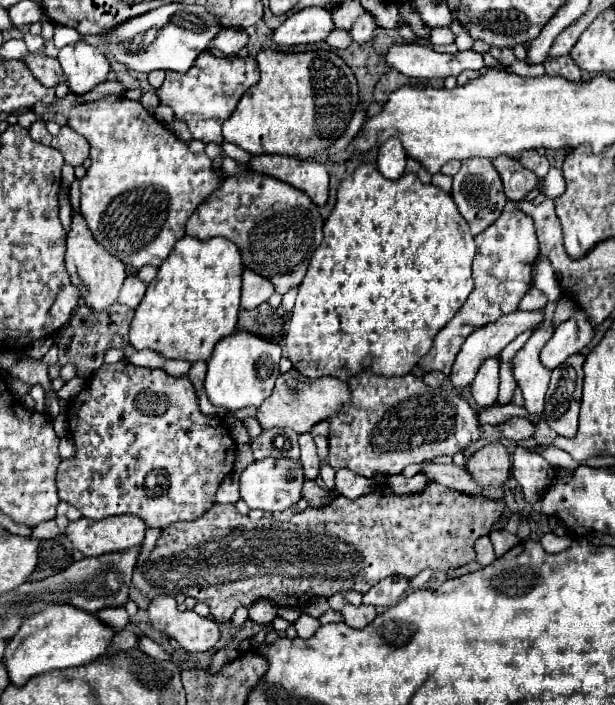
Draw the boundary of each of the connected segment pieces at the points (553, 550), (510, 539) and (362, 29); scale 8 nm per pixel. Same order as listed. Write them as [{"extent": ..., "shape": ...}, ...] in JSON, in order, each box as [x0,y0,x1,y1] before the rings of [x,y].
[{"extent":[540,532,572,554],"shape":[[[548,532],[548,534],[544,534],[544,536],[540,538],[540,542],[542,542],[542,548],[544,548],[548,554],[558,554],[558,552],[566,550],[566,548],[572,544],[572,538],[570,538],[570,536],[556,536],[556,534]]]},{"extent":[490,530,520,558],"shape":[[[494,530],[494,532],[490,532],[490,540],[492,540],[494,552],[496,552],[498,558],[500,558],[502,554],[506,554],[510,548],[514,548],[514,546],[520,542],[514,534],[510,534],[510,532],[506,532],[506,530]]]},{"extent":[350,12,376,44],"shape":[[[364,12],[364,16],[360,16],[360,20],[356,20],[356,24],[352,26],[352,32],[350,32],[352,40],[360,42],[360,44],[368,42],[374,34],[374,28],[376,28],[376,24],[374,24],[372,16],[368,12]]]}]

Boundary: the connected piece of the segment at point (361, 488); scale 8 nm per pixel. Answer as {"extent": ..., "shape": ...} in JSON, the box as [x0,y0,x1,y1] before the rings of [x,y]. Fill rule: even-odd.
{"extent":[336,468,374,500],"shape":[[[342,468],[336,472],[336,492],[348,500],[356,500],[366,492],[372,492],[372,486],[374,486],[374,480],[356,476],[348,468]]]}

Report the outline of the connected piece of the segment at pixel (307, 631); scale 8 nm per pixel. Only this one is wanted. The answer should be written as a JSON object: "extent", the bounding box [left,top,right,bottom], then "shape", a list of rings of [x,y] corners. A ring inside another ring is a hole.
{"extent":[294,614,320,638],"shape":[[[302,614],[296,622],[294,622],[294,628],[298,632],[300,638],[312,638],[314,632],[320,628],[320,622],[308,614]]]}

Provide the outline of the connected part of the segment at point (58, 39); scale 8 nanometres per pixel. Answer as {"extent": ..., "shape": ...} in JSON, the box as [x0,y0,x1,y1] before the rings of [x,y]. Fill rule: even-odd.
{"extent":[54,26,82,48],"shape":[[[54,26],[54,46],[56,48],[64,48],[68,44],[76,44],[78,40],[82,40],[82,36],[74,30],[74,28],[68,28],[68,26]]]}

